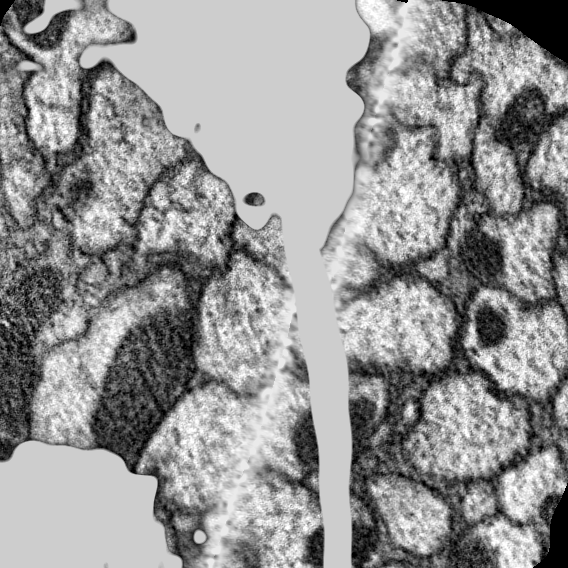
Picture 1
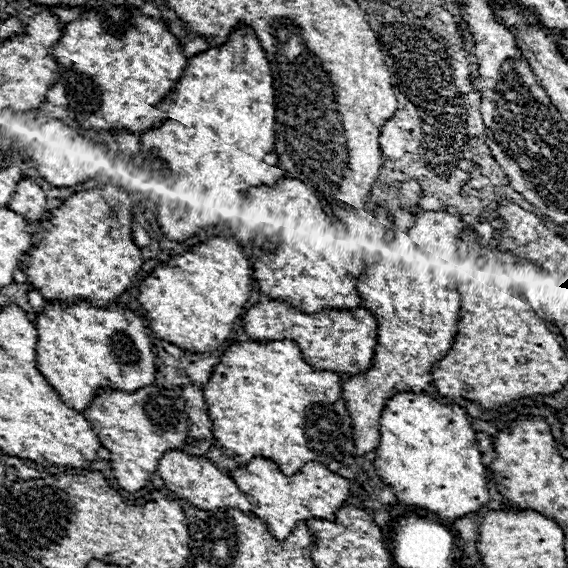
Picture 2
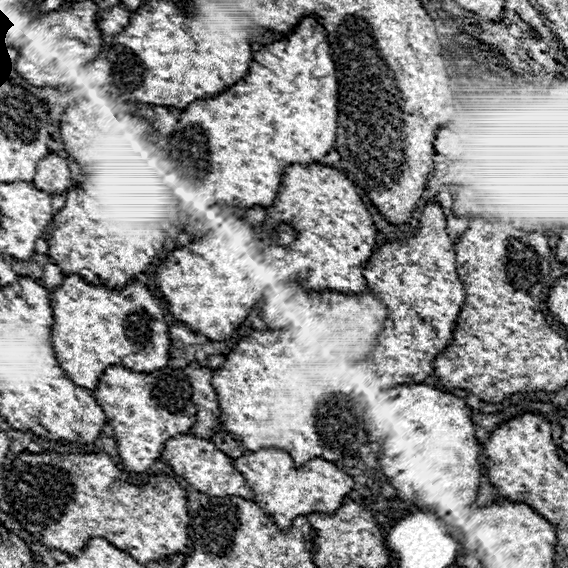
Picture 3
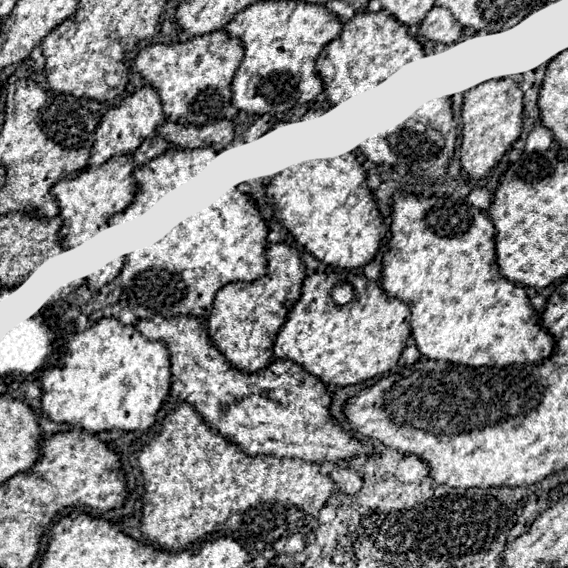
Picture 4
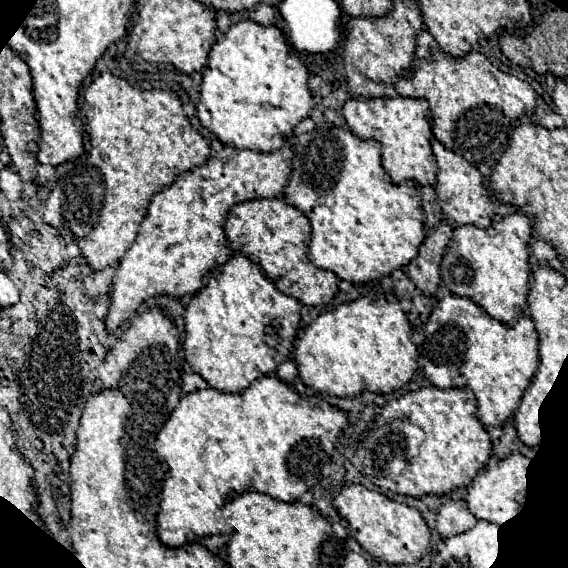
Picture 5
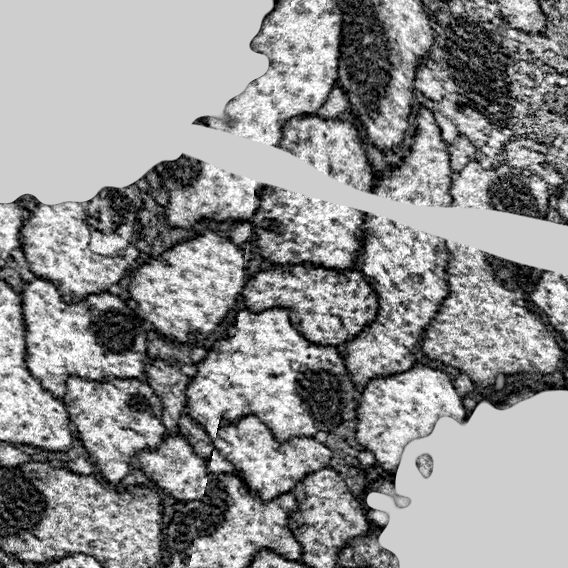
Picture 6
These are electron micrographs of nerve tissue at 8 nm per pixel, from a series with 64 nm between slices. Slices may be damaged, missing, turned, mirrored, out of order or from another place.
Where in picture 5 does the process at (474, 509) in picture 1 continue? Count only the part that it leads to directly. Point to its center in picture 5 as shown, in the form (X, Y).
(453, 517)

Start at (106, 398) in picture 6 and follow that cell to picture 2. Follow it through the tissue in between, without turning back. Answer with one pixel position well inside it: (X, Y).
(136, 427)

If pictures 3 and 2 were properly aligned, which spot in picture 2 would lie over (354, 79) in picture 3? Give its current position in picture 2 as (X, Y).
(288, 73)

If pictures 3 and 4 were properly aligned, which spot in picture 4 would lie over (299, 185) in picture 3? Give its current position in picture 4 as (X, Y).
(386, 317)

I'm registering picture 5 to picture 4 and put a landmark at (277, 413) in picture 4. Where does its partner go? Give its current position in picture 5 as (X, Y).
(181, 230)

